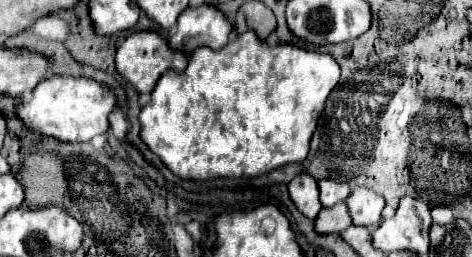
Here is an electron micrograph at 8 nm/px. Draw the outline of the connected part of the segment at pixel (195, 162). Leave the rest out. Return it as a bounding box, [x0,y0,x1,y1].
[139,32,341,182]

